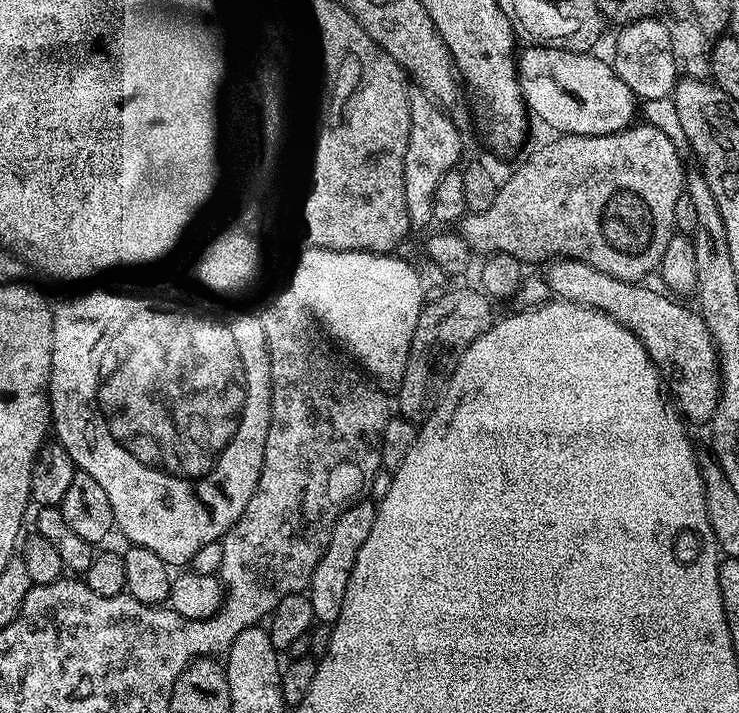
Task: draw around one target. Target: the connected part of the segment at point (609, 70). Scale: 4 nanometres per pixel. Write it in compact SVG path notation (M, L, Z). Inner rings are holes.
M528 46L528 48L519 53L518 71L520 74L520 92L524 96L524 102L529 113L532 112L544 124L549 124L553 128L553 133L567 134L569 136L606 136L615 132L623 132L626 128L633 127L636 116L636 104L638 105L638 97L632 93L630 86L626 86L626 82L622 82L622 78L618 78L615 68L607 59L599 60L596 54L592 52L568 52L565 48L550 48L547 46Z

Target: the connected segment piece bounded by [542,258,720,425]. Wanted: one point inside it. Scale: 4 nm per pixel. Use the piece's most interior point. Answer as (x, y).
(679, 343)

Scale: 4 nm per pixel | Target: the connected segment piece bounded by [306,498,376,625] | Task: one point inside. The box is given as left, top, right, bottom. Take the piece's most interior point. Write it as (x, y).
(327, 590)

